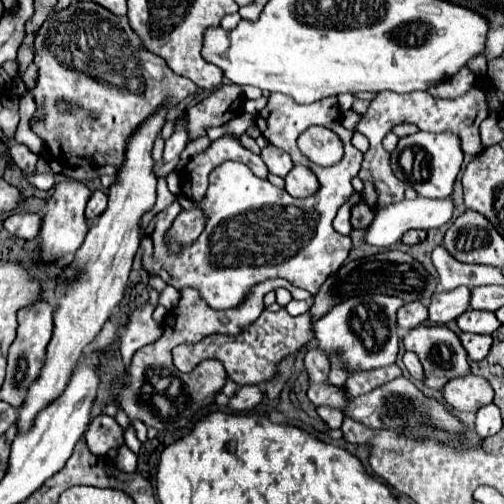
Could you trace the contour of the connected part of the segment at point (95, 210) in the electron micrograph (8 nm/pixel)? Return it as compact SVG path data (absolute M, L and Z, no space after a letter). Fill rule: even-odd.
M93 191L89 203L87 203L87 219L93 221L95 217L99 217L99 213L103 213L107 209L107 193L105 191Z

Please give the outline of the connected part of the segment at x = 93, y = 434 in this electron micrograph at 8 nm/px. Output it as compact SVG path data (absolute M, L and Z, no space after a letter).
M97 415L91 421L89 431L85 433L85 441L87 441L87 437L89 437L89 451L97 457L107 455L109 449L115 449L115 447L123 445L121 427L109 415Z

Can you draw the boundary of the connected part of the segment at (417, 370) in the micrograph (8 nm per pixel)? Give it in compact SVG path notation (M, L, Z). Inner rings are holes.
M405 353L405 355L403 355L403 363L405 363L409 375L411 375L415 381L423 381L423 367L421 367L421 363L419 363L419 359L417 359L415 353Z

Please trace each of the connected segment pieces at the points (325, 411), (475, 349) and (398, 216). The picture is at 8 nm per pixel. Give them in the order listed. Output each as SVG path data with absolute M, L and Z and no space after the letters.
M319 407L317 414L330 429L339 429L343 422L343 413L332 407Z
M461 333L461 343L467 349L467 355L471 361L483 361L493 345L493 339L491 339L491 335Z
M417 197L413 201L403 199L403 201L397 201L395 205L387 205L387 209L375 211L375 219L369 225L369 229L365 231L363 241L367 245L375 245L375 247L391 247L409 229L435 229L435 227L441 227L443 223L447 223L451 219L451 213L453 213L451 197L447 197L447 199L423 199L423 197Z

